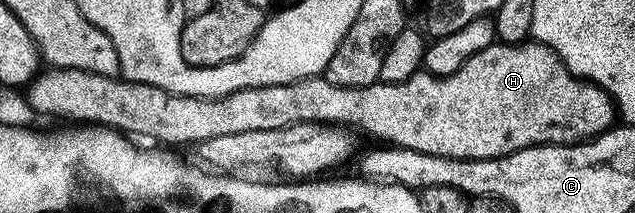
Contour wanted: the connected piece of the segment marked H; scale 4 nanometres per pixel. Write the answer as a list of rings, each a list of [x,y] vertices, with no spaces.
[[[498,42],[491,45],[487,50],[483,50],[483,54],[475,54],[475,58],[471,58],[471,62],[467,62],[467,66],[463,66],[463,70],[459,70],[450,76],[433,76],[430,72],[422,70],[402,84],[382,84],[378,82],[369,88],[333,88],[331,82],[328,80],[321,76],[312,76],[310,80],[296,80],[293,84],[276,84],[275,86],[267,86],[266,88],[248,88],[247,90],[239,90],[230,96],[221,96],[218,100],[204,100],[203,98],[195,98],[194,96],[177,96],[169,91],[169,89],[157,88],[154,84],[128,83],[121,78],[92,74],[90,71],[85,70],[62,68],[48,69],[40,73],[36,80],[28,87],[28,92],[30,106],[43,116],[70,117],[73,119],[70,121],[79,124],[100,124],[122,134],[132,134],[134,137],[150,136],[151,139],[158,140],[161,143],[158,145],[161,146],[173,146],[169,144],[190,144],[190,146],[196,146],[205,144],[215,138],[227,138],[235,134],[255,134],[255,130],[283,130],[296,124],[332,124],[339,128],[350,129],[357,134],[365,131],[367,135],[374,136],[377,139],[374,141],[380,142],[385,146],[406,148],[407,150],[415,150],[423,154],[442,156],[443,158],[451,158],[452,160],[494,160],[495,158],[510,156],[519,150],[527,150],[528,148],[547,148],[555,144],[584,144],[585,141],[593,140],[595,137],[603,135],[604,132],[608,132],[619,120],[617,105],[613,103],[613,99],[603,89],[589,83],[588,80],[580,80],[575,74],[571,74],[571,70],[567,70],[567,66],[561,61],[559,54],[555,54],[547,45],[536,42],[526,42],[523,44],[503,44]]]

